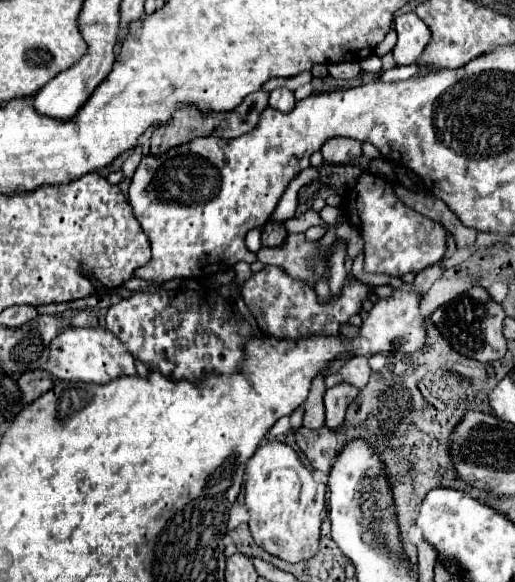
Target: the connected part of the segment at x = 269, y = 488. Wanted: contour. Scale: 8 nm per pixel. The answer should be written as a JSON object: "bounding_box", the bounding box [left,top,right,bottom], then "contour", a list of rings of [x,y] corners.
{"bounding_box":[245,441,327,563],"contour":[[[267,441],[245,465],[245,505],[249,509],[249,529],[259,547],[289,563],[311,559],[319,551],[321,521],[325,517],[327,485],[317,485],[311,469],[303,467],[297,453],[279,441]]]}

